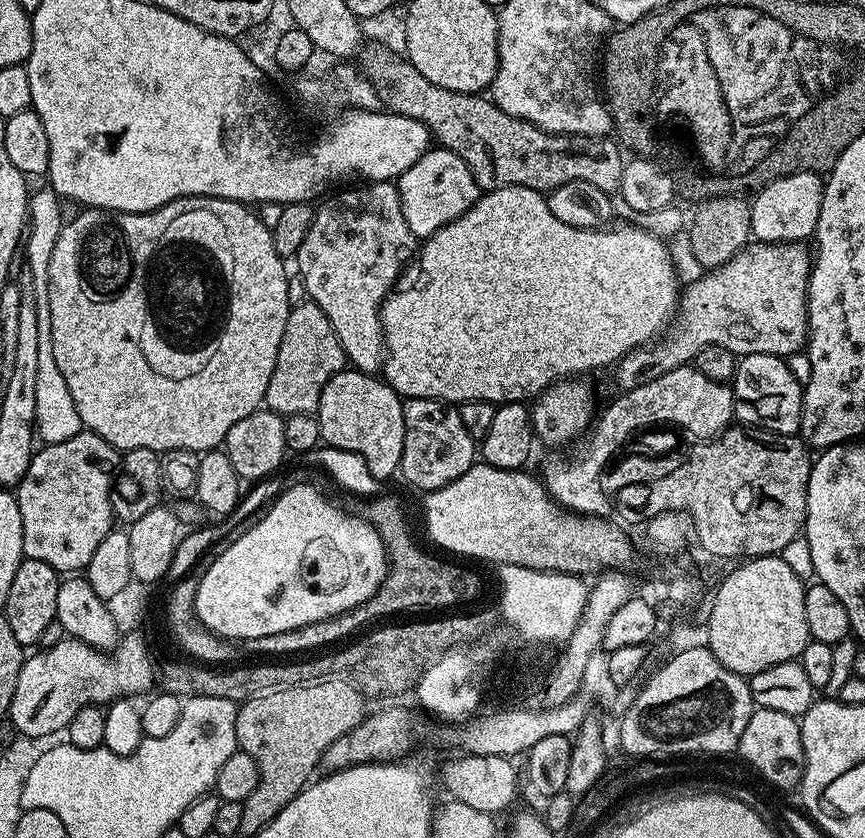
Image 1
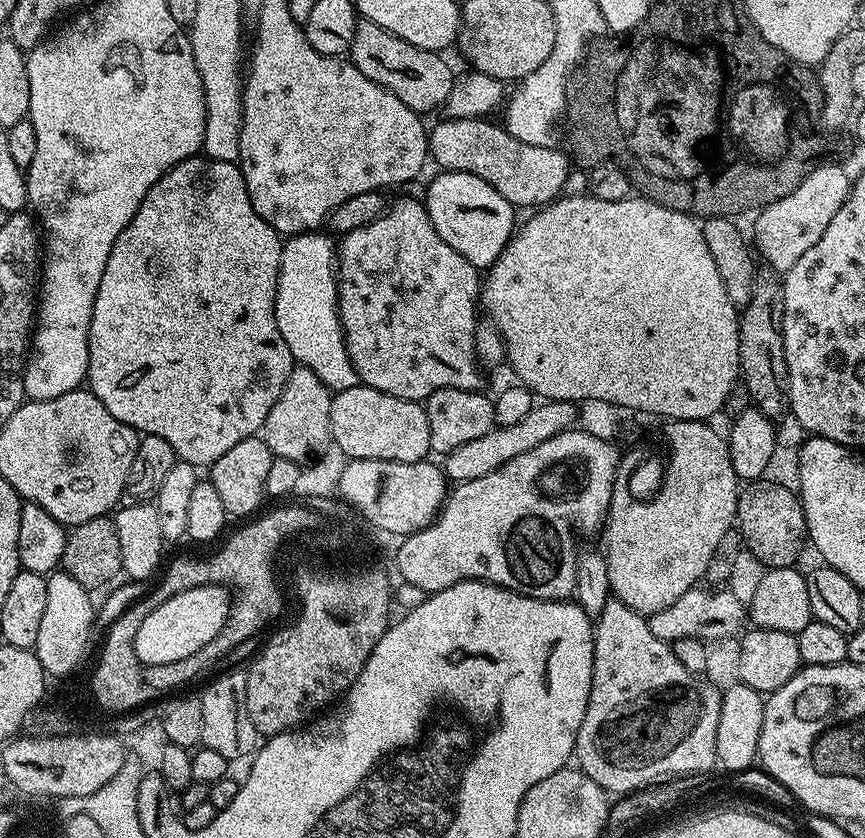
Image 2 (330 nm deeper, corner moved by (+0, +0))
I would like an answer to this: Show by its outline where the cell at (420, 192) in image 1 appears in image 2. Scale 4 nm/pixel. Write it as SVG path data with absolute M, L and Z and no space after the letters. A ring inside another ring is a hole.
M443 170L435 174L437 176L428 184L428 193L422 196L422 203L430 214L430 222L434 222L434 230L438 230L438 238L442 238L446 246L458 250L458 254L477 270L491 268L517 227L517 209L506 202L490 182L482 182L478 174Z

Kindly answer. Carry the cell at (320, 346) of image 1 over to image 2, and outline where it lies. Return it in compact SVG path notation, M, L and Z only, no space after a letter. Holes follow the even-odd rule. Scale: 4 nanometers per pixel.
M303 366L293 367L290 378L274 406L270 406L270 414L266 414L266 422L261 426L259 435L266 442L273 457L290 458L290 462L304 466L319 459L332 444L330 430L330 402L333 393L314 374L314 370Z

